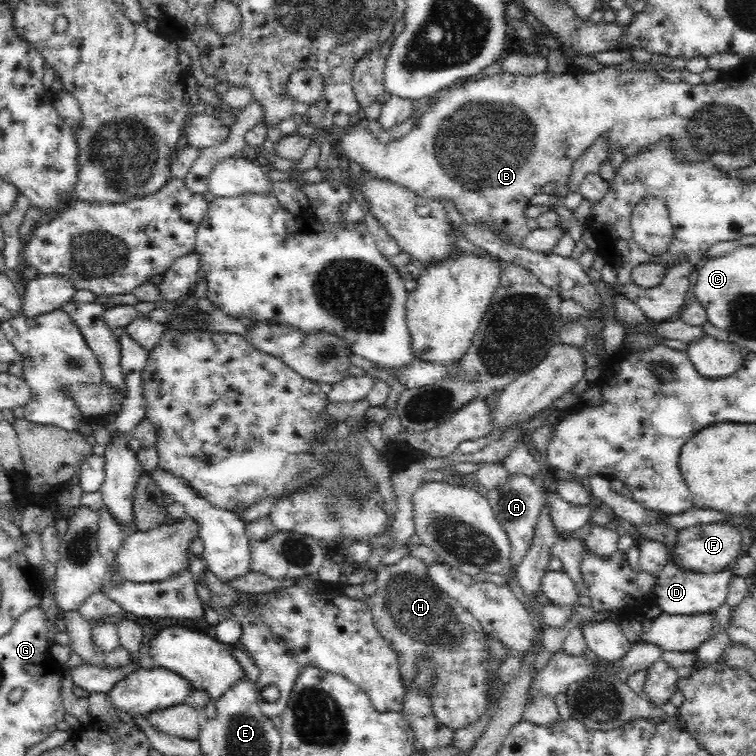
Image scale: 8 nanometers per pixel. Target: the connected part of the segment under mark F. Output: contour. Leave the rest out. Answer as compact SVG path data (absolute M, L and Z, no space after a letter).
M722 523L695 524L680 529L676 540L676 556L685 568L696 572L720 572L731 566L744 553L742 536L736 526Z

